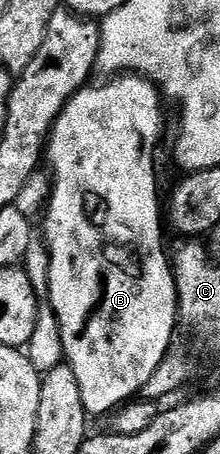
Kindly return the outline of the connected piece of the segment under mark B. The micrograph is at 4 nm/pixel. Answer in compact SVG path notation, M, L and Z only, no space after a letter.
M118 75L106 79L103 85L87 84L78 90L75 97L67 101L62 113L54 121L44 150L45 160L54 168L50 199L44 210L46 217L46 233L44 240L50 266L48 267L48 303L54 312L54 318L60 327L62 340L62 356L65 364L76 375L76 383L80 383L80 399L84 403L87 414L106 413L110 415L119 407L127 404L135 395L141 394L143 387L152 379L152 371L160 367L160 363L171 352L170 340L174 337L174 325L178 319L178 292L174 282L174 271L171 258L162 250L162 225L164 229L164 209L158 205L158 177L154 174L154 148L158 145L158 135L162 131L162 101L154 82L147 81L141 75Z

